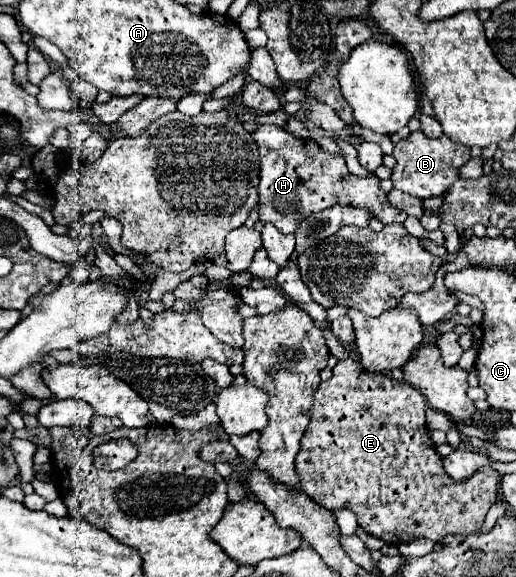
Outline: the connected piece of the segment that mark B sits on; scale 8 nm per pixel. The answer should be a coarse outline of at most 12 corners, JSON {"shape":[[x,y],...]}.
{"shape":[[422,130],[396,144],[394,188],[444,194],[470,148]]}

